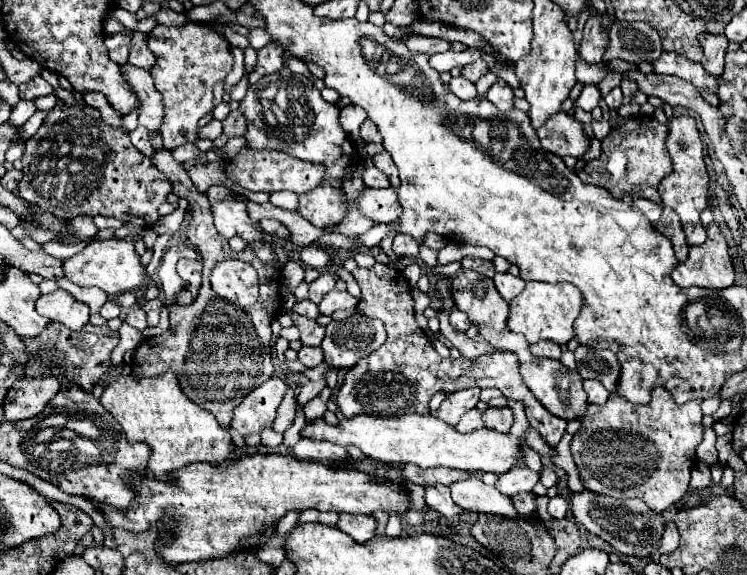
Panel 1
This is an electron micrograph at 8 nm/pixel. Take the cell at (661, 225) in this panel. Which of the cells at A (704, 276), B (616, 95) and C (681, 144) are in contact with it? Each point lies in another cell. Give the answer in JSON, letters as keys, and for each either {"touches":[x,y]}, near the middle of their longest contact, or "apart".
{"A":{"touches":[687,256]},"B":"apart","C":{"touches":[681,223]}}

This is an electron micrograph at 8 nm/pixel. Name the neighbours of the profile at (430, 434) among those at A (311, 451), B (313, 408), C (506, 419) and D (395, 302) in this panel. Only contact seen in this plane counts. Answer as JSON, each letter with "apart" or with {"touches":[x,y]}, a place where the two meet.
{"A":{"touches":[324,439]},"B":{"touches":[315,420]},"C":{"touches":[495,431]},"D":{"touches":[386,416]}}

